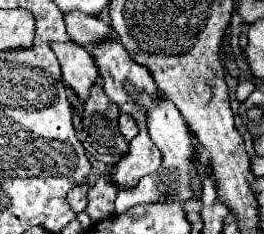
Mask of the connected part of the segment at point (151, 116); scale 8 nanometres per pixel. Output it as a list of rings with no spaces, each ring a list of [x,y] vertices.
[[[128,82],[124,84],[126,92],[130,98],[144,110],[146,114],[146,124],[148,132],[162,152],[162,166],[150,174],[144,176],[138,186],[130,190],[120,190],[116,196],[116,214],[122,214],[126,208],[132,208],[136,204],[152,204],[152,202],[162,202],[162,200],[190,200],[192,198],[192,188],[190,188],[190,170],[198,170],[198,176],[204,176],[204,162],[194,160],[194,148],[192,148],[192,138],[187,124],[174,104],[160,91],[159,99],[148,96],[146,92],[136,92],[136,88]]]

